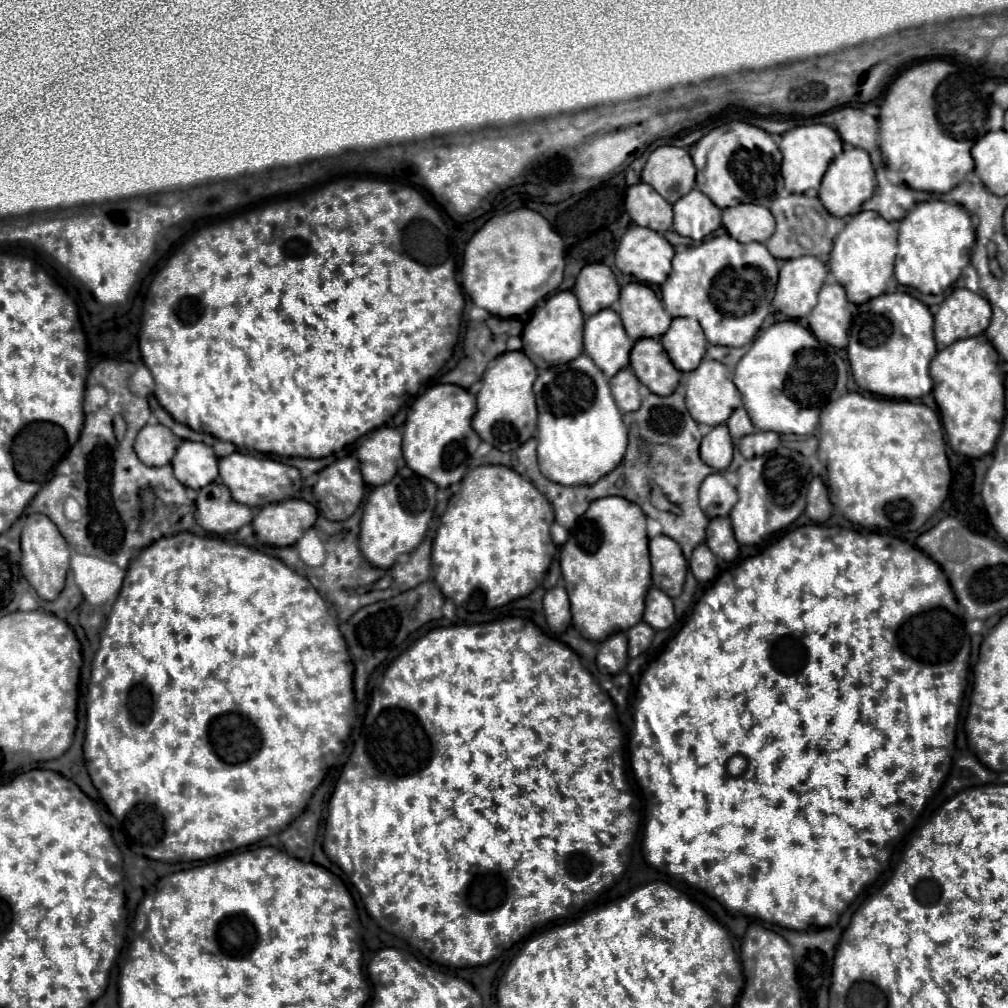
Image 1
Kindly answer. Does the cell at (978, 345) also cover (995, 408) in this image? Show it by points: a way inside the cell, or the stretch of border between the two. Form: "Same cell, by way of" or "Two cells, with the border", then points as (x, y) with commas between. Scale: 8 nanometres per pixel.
Same cell, by way of (989, 387), (997, 402)

